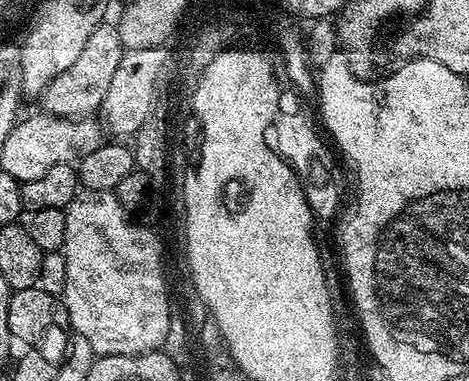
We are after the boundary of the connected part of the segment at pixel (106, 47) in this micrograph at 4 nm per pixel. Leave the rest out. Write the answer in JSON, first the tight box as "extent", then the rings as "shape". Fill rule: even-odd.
{"extent":[42,20,126,118],"shape":[[[104,20],[84,41],[84,48],[78,54],[78,60],[65,65],[49,81],[42,93],[43,109],[49,115],[62,118],[83,118],[93,115],[103,105],[110,80],[123,60],[126,49],[119,40],[119,32],[112,22]]]}

